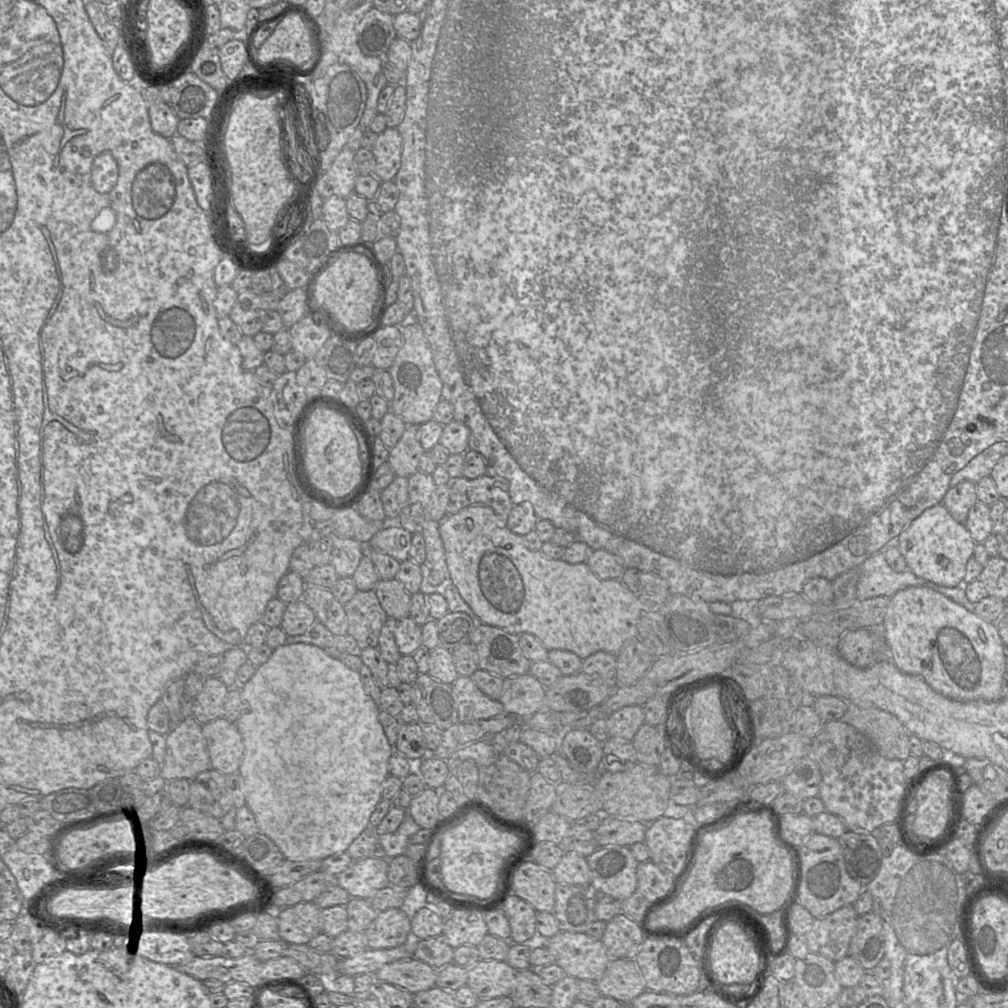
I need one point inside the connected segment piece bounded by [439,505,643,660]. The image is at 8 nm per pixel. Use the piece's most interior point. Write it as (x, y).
(566, 606)

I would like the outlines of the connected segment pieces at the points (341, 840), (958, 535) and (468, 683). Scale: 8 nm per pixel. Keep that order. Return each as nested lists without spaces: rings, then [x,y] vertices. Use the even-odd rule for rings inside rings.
[[[284,644],[273,649],[269,659],[256,668],[255,674],[248,682],[238,686],[245,702],[245,710],[235,722],[244,743],[244,755],[237,773],[241,777],[246,806],[254,815],[259,832],[275,843],[285,860],[323,860],[334,854],[346,852],[351,843],[370,826],[370,817],[382,800],[384,782],[389,776],[389,758],[393,753],[393,747],[379,721],[381,708],[365,691],[359,671],[351,670],[342,660],[332,658],[316,645]]]
[[[942,503],[926,509],[897,538],[897,547],[908,568],[918,577],[945,587],[964,584],[966,565],[975,545],[965,524],[957,522]]]
[[[459,676],[452,684],[459,722],[491,719],[505,714],[498,699],[485,695],[468,676]]]

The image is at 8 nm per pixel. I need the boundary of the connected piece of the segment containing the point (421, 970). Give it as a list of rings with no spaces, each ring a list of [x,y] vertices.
[[[406,957],[382,966],[374,975],[375,980],[385,981],[416,994],[436,986],[435,968],[416,957]]]

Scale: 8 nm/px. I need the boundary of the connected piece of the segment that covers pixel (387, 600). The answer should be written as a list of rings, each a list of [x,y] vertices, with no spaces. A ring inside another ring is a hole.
[[[396,578],[381,579],[375,587],[375,593],[389,618],[400,620],[409,617],[411,594]]]

